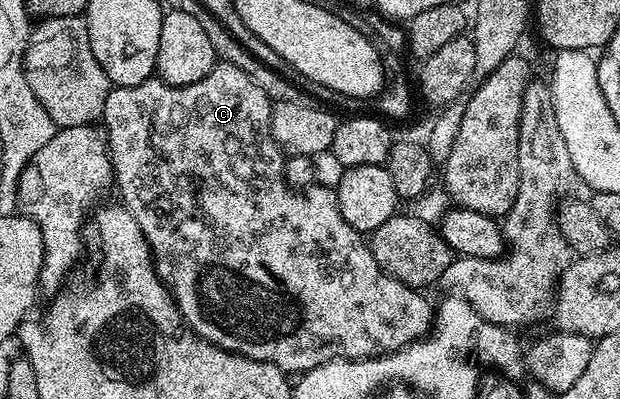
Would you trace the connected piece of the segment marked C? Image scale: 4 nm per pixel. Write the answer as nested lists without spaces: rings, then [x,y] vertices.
[[[227,64],[216,65],[206,76],[202,76],[202,80],[194,84],[171,86],[159,76],[153,76],[137,86],[109,89],[106,96],[102,129],[108,135],[108,155],[112,157],[115,189],[120,189],[119,201],[134,216],[134,220],[138,220],[138,228],[142,228],[142,236],[152,249],[156,275],[171,289],[172,299],[176,301],[176,307],[180,309],[184,321],[198,337],[206,339],[210,344],[247,358],[273,362],[289,376],[313,370],[335,358],[375,358],[398,351],[411,342],[419,342],[433,329],[433,303],[428,303],[417,287],[407,286],[392,278],[378,264],[378,260],[374,260],[372,247],[366,241],[365,235],[346,224],[338,208],[333,187],[313,184],[305,190],[293,190],[285,182],[286,155],[268,127],[272,103],[268,94],[262,92],[262,88],[258,88],[258,84],[250,80],[246,72]]]

